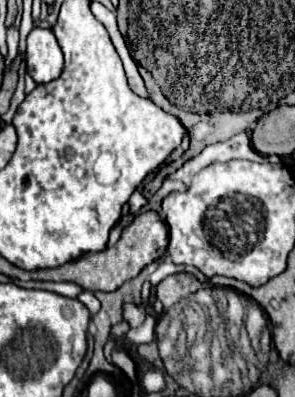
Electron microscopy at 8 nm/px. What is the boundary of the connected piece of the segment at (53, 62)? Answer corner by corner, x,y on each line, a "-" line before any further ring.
33,28
29,32
25,64
27,64
27,74
35,80
35,84
47,84
61,76
63,52
51,30

